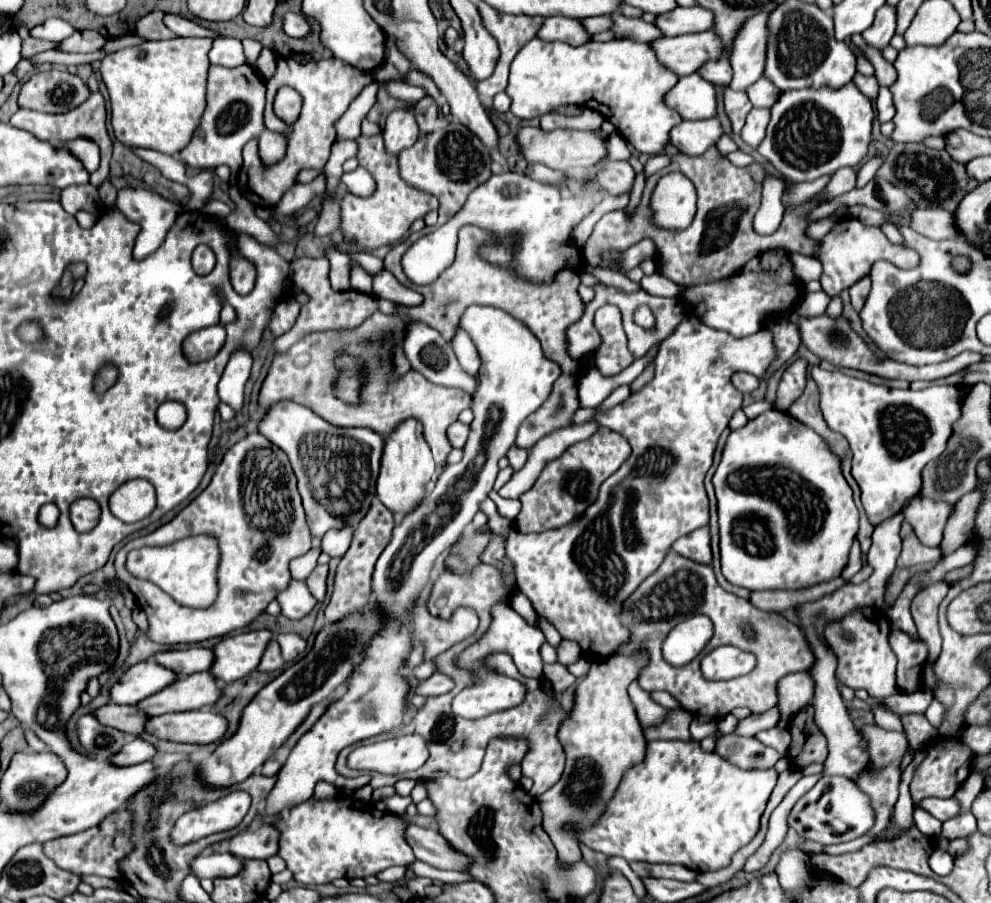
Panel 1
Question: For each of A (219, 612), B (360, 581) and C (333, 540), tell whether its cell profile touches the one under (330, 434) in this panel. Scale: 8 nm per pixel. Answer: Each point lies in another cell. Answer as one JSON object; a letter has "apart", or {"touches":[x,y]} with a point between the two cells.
{"A":{"touches":[294,475]},"B":{"touches":[365,513]},"C":{"touches":[337,527]}}

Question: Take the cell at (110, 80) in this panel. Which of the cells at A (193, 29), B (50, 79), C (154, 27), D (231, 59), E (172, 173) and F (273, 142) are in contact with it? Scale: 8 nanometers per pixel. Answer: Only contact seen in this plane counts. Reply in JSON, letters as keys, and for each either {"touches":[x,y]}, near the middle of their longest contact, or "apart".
{"A":{"touches":[195,36]},"B":"apart","C":{"touches":[160,39]},"D":{"touches":[209,51]},"E":{"touches":[155,150]},"F":{"touches":[201,113]}}

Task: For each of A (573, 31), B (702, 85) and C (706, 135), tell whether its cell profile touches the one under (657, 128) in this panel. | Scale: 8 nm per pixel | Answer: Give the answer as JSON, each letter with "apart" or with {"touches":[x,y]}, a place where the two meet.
{"A":{"touches":[562,41]},"B":{"touches":[667,105]},"C":{"touches":[671,129]}}

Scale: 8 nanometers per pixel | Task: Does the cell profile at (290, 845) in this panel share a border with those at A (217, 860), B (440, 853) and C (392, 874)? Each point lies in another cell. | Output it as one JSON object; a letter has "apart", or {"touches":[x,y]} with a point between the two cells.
{"A":"apart","B":{"touches":[408,843]},"C":{"touches":[389,867]}}

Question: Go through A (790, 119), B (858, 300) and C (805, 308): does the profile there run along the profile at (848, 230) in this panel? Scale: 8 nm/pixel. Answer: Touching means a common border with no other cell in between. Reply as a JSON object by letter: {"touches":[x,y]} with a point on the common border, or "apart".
{"A":"apart","B":{"touches":[858,279]},"C":{"touches":[826,292]}}

